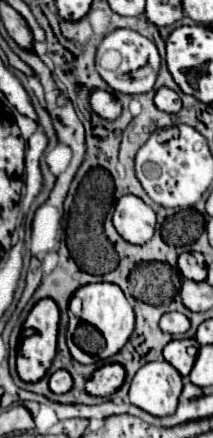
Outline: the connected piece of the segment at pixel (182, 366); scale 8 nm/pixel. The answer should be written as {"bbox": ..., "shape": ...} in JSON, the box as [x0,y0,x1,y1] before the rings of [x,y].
{"bbox":[163,339,197,375],"shape":[[[179,339],[179,341],[171,341],[165,349],[163,349],[163,357],[181,373],[187,375],[191,371],[191,365],[195,361],[195,357],[191,357],[187,353],[189,347],[197,347],[195,339]]]}

